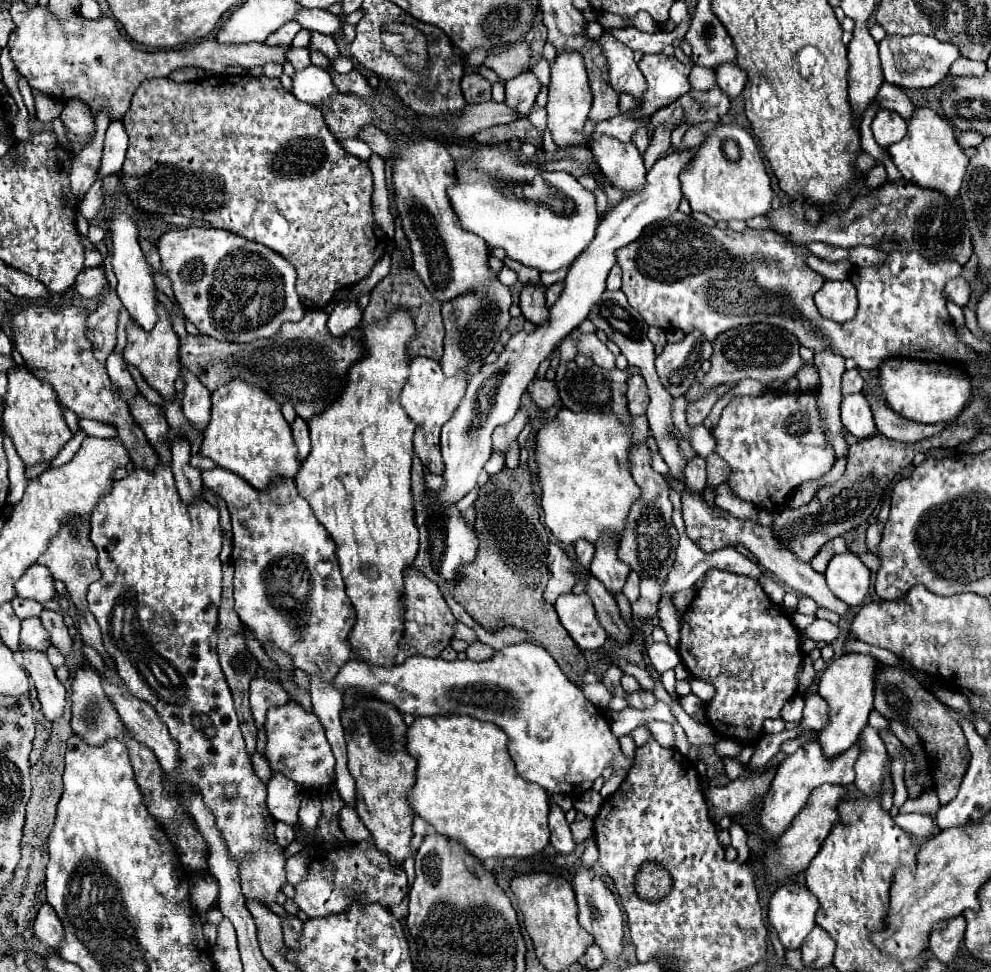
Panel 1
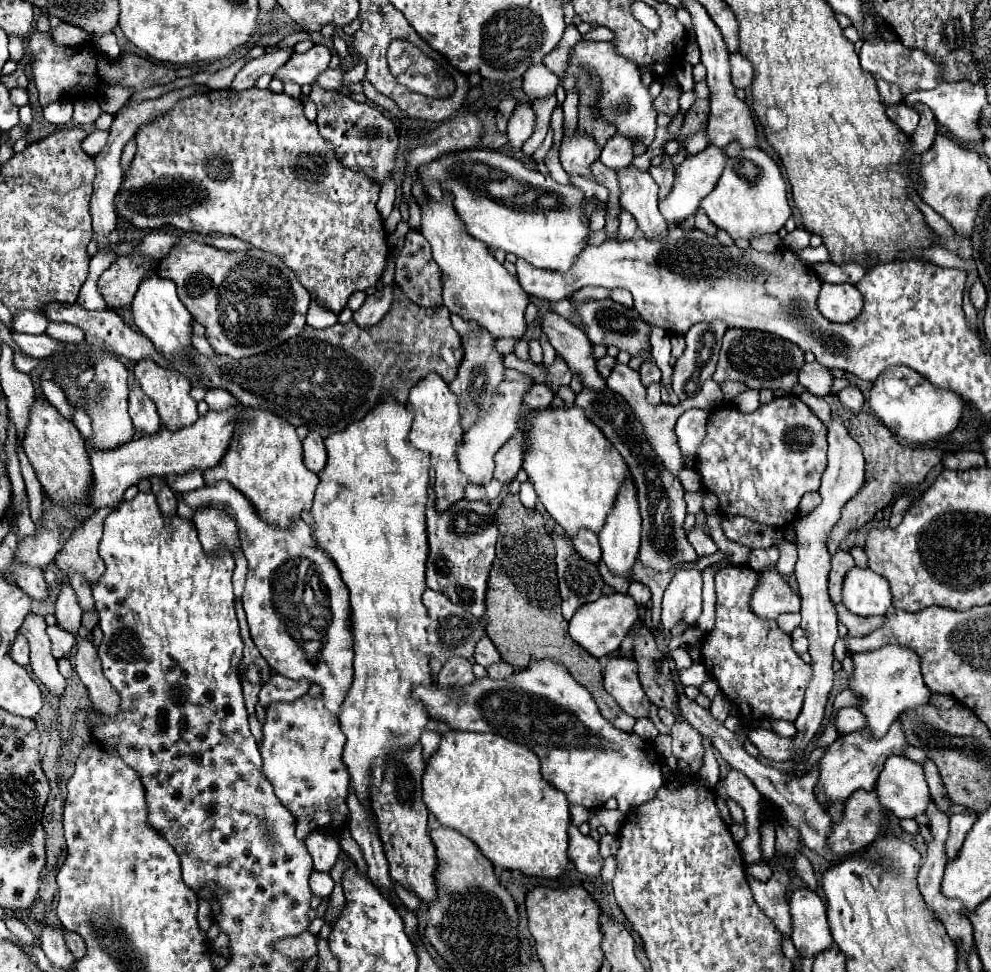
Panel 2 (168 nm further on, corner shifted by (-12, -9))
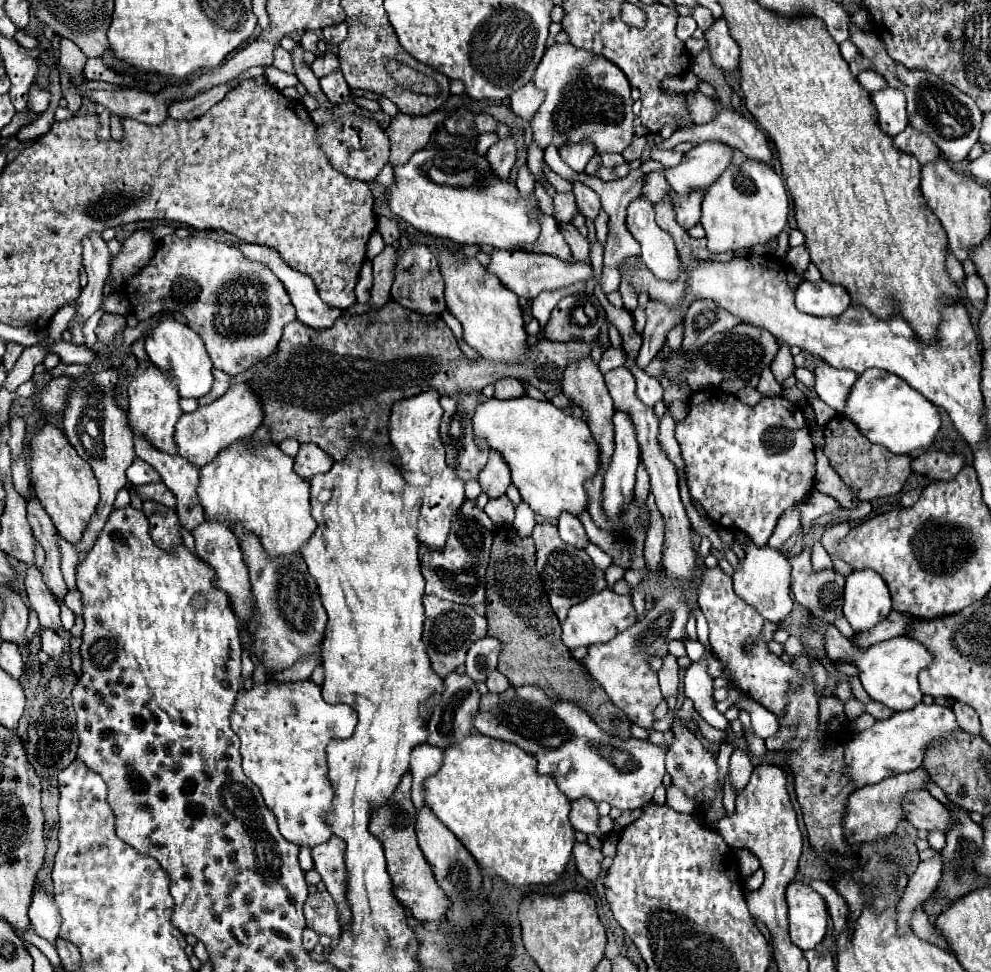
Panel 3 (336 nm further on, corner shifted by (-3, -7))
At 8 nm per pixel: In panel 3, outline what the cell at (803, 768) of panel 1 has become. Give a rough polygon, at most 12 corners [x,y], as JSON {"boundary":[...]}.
{"boundary":[[948,706],[896,712],[844,744],[854,788],[922,766]]}

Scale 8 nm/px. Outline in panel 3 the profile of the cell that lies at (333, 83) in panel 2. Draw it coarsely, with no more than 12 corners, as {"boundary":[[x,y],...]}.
{"boundary":[[340,70],[320,78],[322,92],[332,104],[350,98]]}

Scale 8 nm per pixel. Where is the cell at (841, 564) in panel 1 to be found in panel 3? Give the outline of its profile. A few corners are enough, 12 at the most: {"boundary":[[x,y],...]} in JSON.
{"boundary":[[878,572],[846,578],[844,616],[856,632],[890,610]]}

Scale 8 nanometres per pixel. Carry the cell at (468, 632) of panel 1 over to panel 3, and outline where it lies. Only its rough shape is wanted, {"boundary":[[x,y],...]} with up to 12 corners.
{"boundary":[[484,636],[468,648],[466,674],[476,682],[496,670],[500,642]]}

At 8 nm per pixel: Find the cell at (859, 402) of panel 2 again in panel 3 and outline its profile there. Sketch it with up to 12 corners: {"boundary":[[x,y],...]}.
{"boundary":[[816,364],[816,394],[838,414],[858,380],[852,370]]}

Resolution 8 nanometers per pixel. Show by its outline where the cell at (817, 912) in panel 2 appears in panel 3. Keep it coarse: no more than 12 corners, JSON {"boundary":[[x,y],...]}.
{"boundary":[[804,882],[786,888],[790,940],[816,948],[828,926],[824,898]]}

